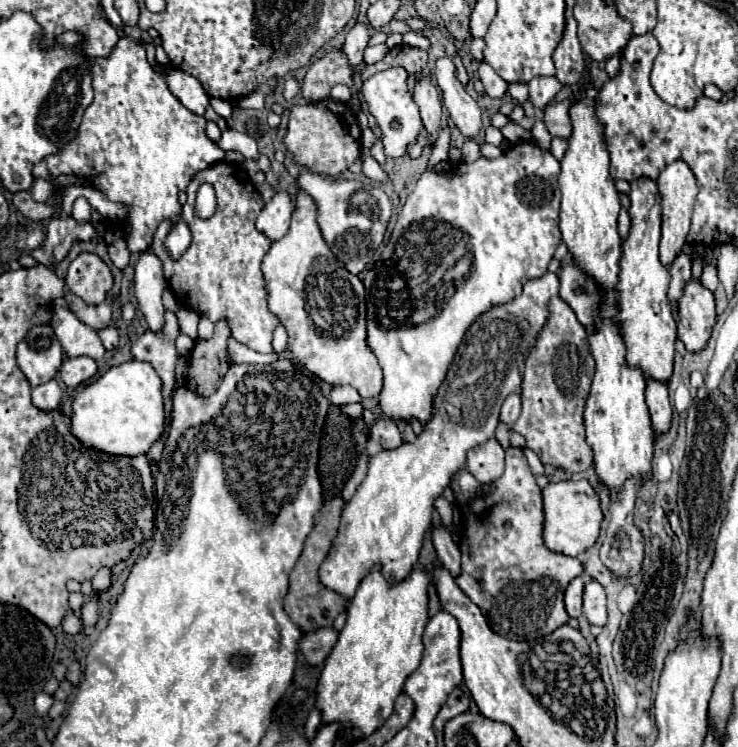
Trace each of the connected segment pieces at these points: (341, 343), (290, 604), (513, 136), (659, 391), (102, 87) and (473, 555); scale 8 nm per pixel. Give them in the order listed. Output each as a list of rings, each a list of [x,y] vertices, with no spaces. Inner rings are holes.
[[[295,196],[295,212],[285,238],[271,244],[261,264],[269,312],[287,330],[289,358],[331,386],[353,386],[363,398],[381,392],[383,374],[365,342],[365,288],[327,248],[309,196]]]
[[[335,496],[329,502],[325,502],[325,506],[319,512],[317,524],[313,526],[311,534],[307,536],[305,548],[303,548],[303,552],[301,552],[301,556],[299,556],[291,576],[289,576],[289,590],[287,590],[283,608],[289,614],[289,618],[293,620],[293,624],[297,624],[301,634],[309,634],[309,632],[315,632],[319,628],[331,626],[333,620],[337,618],[337,614],[341,614],[347,608],[347,602],[339,594],[323,588],[319,584],[319,578],[317,578],[317,568],[323,562],[323,558],[327,556],[327,550],[331,548],[331,542],[333,542],[333,538],[337,534],[341,510],[343,510],[343,500],[339,496]]]
[[[509,122],[505,128],[501,128],[501,132],[503,132],[503,136],[505,136],[511,144],[517,144],[517,142],[521,142],[521,140],[531,140],[531,132],[525,130],[525,128],[521,128],[519,124],[513,124],[513,122]]]
[[[649,380],[647,382],[647,390],[645,390],[645,400],[647,400],[647,408],[651,414],[651,424],[657,436],[663,436],[669,432],[671,428],[671,402],[669,402],[669,394],[667,394],[667,384]]]
[[[121,36],[107,58],[89,58],[89,64],[93,64],[95,100],[85,110],[77,136],[69,140],[69,144],[65,144],[59,154],[47,156],[45,160],[37,162],[33,166],[33,178],[55,180],[59,176],[75,176],[99,190],[107,200],[123,204],[127,208],[125,224],[129,226],[125,236],[127,250],[131,254],[143,252],[145,248],[149,248],[157,226],[165,218],[177,220],[181,210],[177,194],[187,188],[197,172],[209,168],[215,162],[221,162],[225,158],[225,152],[205,136],[205,118],[189,112],[169,92],[163,76],[149,66],[145,48],[135,40]]]
[[[507,448],[507,466],[501,478],[493,482],[493,492],[481,492],[471,498],[463,516],[461,528],[461,576],[455,576],[455,584],[475,602],[487,618],[493,632],[515,642],[529,642],[539,638],[539,614],[541,614],[541,636],[551,634],[563,626],[569,616],[563,604],[563,592],[567,584],[583,574],[583,566],[577,558],[551,552],[543,546],[543,502],[541,488],[529,470],[521,448]]]

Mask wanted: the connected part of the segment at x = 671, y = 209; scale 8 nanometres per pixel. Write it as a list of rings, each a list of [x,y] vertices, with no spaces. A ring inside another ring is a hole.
[[[677,160],[659,174],[657,186],[659,186],[659,196],[661,196],[659,204],[661,204],[661,222],[663,222],[659,256],[661,256],[661,264],[669,266],[685,244],[685,236],[687,236],[689,224],[691,224],[691,210],[693,210],[693,202],[697,196],[697,184],[695,184],[695,176],[689,170],[689,166],[683,160]]]

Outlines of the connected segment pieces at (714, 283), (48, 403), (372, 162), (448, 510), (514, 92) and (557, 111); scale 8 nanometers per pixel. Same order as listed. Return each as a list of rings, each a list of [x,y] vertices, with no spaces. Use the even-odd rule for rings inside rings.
[[[705,266],[705,268],[703,268],[701,284],[703,284],[707,290],[711,290],[711,292],[717,290],[717,286],[719,286],[719,278],[717,278],[717,270],[715,270],[713,266]]]
[[[49,380],[31,390],[31,400],[39,410],[55,410],[61,402],[61,388],[55,380]]]
[[[361,148],[361,162],[363,162],[363,174],[365,174],[369,180],[387,182],[387,174],[385,174],[383,168],[377,164],[377,160],[369,154],[369,148]]]
[[[439,496],[439,498],[435,500],[435,508],[437,508],[437,512],[441,514],[441,520],[445,522],[445,526],[449,526],[451,520],[453,520],[453,508],[455,508],[455,504],[447,502],[445,496]]]
[[[513,82],[509,84],[509,90],[507,90],[513,98],[517,98],[519,104],[525,104],[527,102],[527,86],[521,84],[521,82]]]
[[[563,100],[563,102],[555,102],[555,104],[549,104],[545,108],[545,116],[543,116],[543,122],[549,130],[549,134],[553,138],[569,138],[571,136],[571,124],[569,124],[569,106],[571,106],[571,100]]]

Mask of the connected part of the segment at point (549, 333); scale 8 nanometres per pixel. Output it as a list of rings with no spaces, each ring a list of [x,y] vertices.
[[[555,296],[549,302],[549,316],[535,346],[525,360],[525,372],[521,382],[523,410],[513,424],[513,430],[525,436],[527,446],[539,456],[543,464],[563,468],[565,472],[583,472],[593,464],[593,452],[585,442],[583,408],[589,394],[589,386],[595,372],[595,360],[589,352],[589,340],[585,328],[579,324],[575,312]]]

